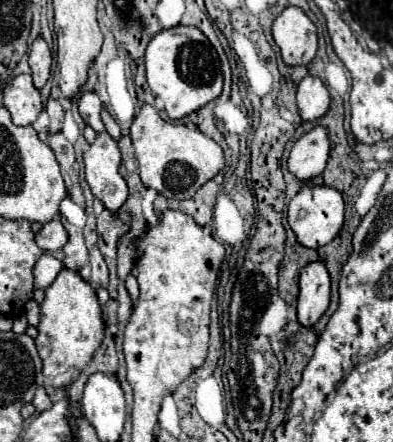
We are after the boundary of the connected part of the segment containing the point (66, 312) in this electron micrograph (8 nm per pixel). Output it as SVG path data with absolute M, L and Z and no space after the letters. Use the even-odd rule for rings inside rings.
M63 267L57 279L45 289L45 299L41 303L41 323L37 331L39 335L35 343L39 357L43 361L47 393L53 393L53 389L69 387L79 377L79 373L89 365L95 351L101 347L105 333L97 293L75 269Z

